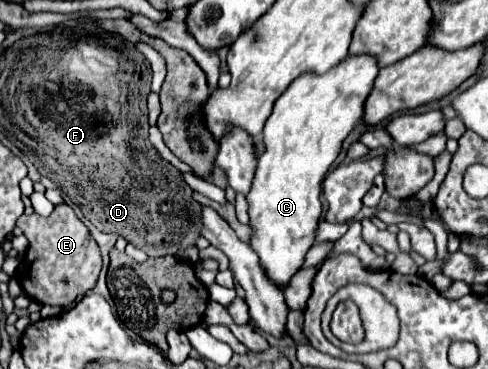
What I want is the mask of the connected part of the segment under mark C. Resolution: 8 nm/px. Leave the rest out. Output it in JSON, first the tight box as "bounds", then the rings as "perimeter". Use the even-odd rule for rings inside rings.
{"bounds":[246,55,378,285],"perimeter":[[[368,55],[350,57],[324,75],[304,73],[304,77],[292,81],[292,85],[280,95],[280,99],[276,99],[272,115],[266,119],[264,133],[262,133],[264,155],[258,159],[252,191],[248,193],[246,199],[250,205],[250,225],[254,227],[254,237],[250,241],[250,247],[258,253],[266,275],[276,285],[286,285],[290,281],[290,277],[300,269],[306,251],[314,245],[314,233],[318,227],[318,217],[322,213],[322,203],[320,203],[322,179],[330,169],[330,165],[336,161],[342,149],[342,141],[360,121],[364,101],[372,89],[376,75],[378,75],[376,59]]]}

